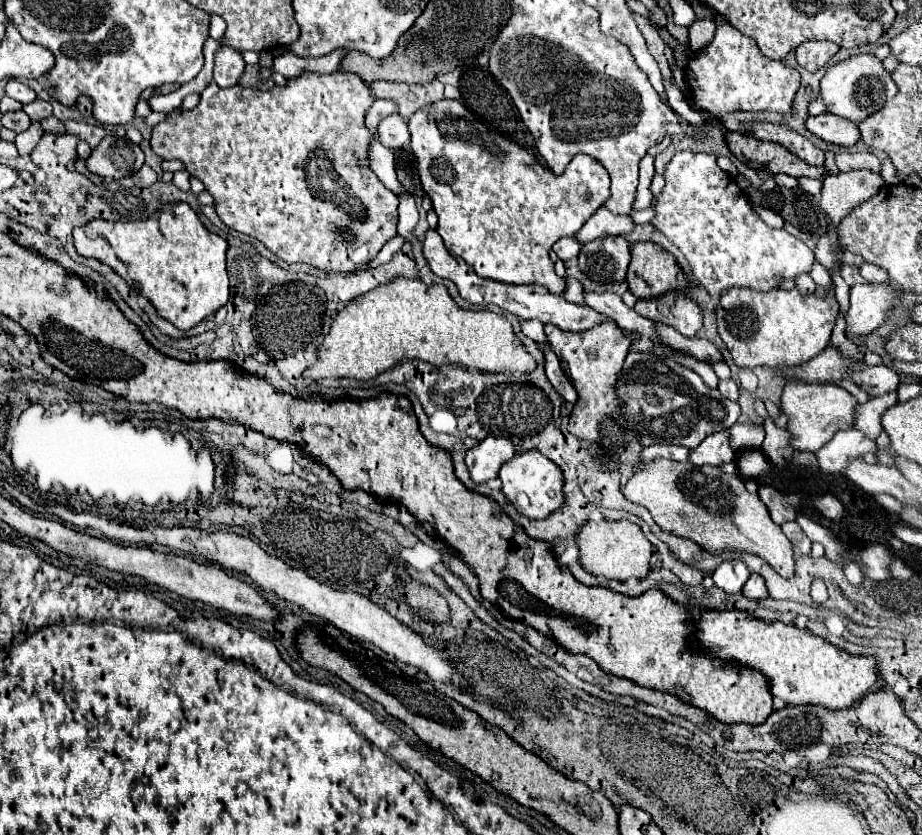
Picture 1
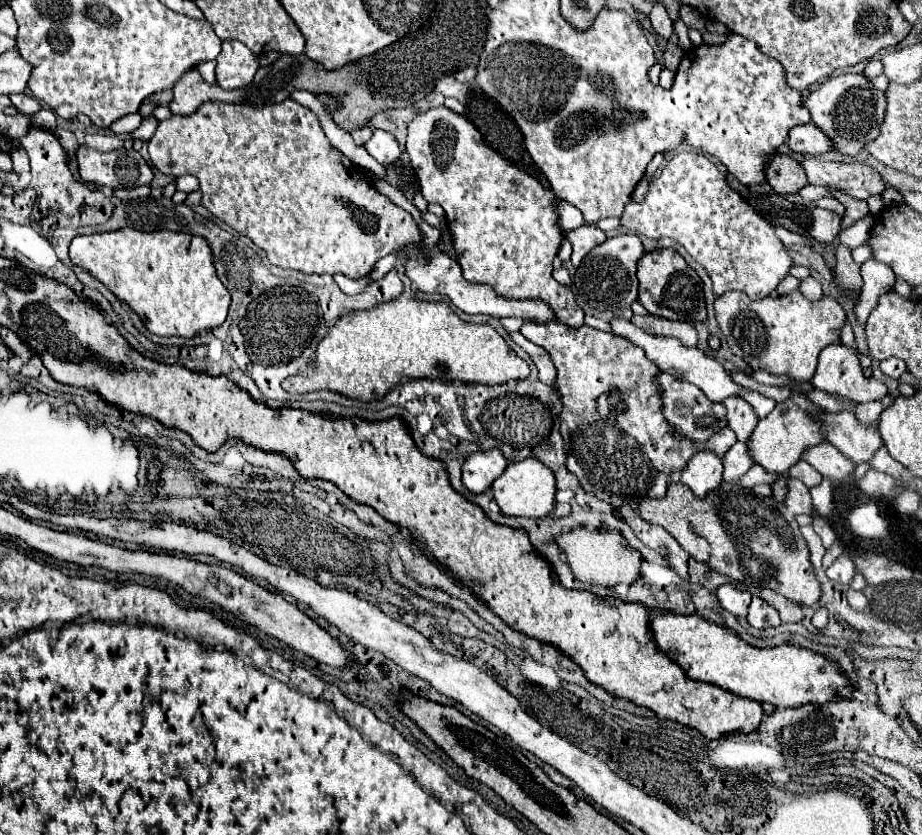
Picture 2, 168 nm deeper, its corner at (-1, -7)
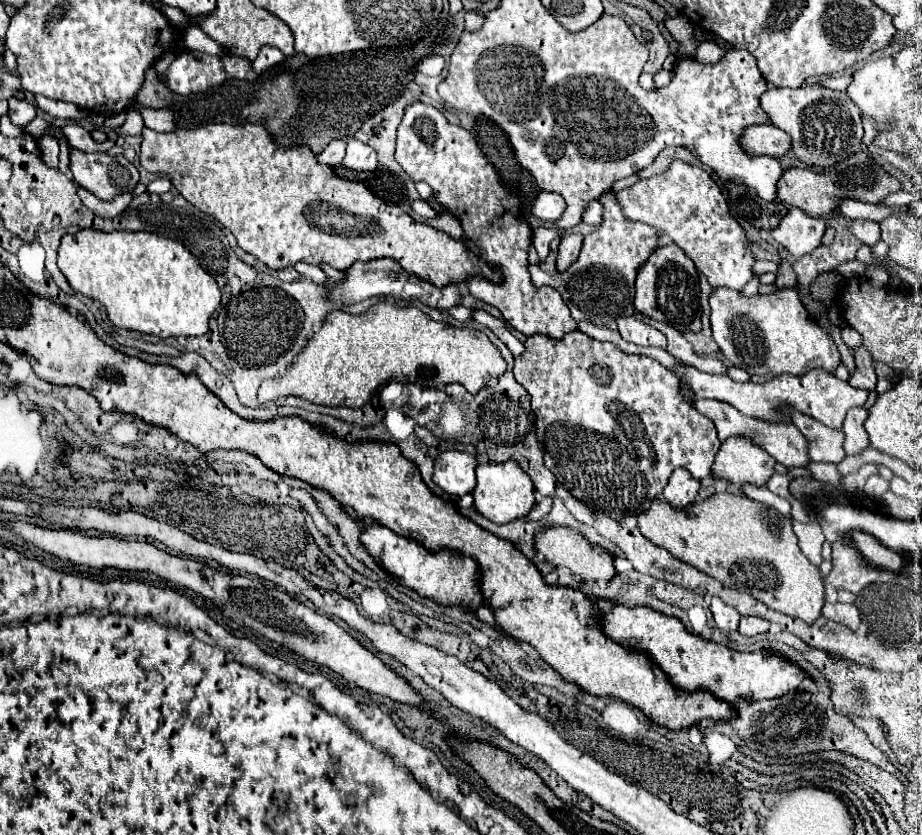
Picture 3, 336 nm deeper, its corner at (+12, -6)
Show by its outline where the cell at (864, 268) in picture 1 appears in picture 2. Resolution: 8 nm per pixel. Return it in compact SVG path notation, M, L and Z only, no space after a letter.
M867 261L861 266L863 279L863 297L859 299L855 307L855 315L859 323L865 325L869 313L879 303L879 297L893 291L895 285L895 273L889 269L889 265L877 265L875 261Z

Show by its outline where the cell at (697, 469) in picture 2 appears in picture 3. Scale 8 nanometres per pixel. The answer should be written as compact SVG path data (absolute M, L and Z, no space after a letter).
M676 468L676 472L672 472L672 476L670 476L668 486L664 488L664 498L668 500L668 504L672 508L684 510L696 502L698 490L700 490L700 482L694 480L688 470Z

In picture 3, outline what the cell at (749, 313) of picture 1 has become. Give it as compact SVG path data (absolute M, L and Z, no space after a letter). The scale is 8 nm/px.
M716 288L710 296L710 308L712 334L720 352L732 366L748 374L804 374L816 368L834 372L840 366L834 340L806 312L794 288L782 288L766 296L744 296L738 290Z

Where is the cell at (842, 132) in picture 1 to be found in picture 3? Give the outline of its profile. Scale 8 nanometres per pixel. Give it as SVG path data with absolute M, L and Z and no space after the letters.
M770 124L764 126L750 126L740 136L740 146L750 156L774 156L780 158L788 152L788 136Z

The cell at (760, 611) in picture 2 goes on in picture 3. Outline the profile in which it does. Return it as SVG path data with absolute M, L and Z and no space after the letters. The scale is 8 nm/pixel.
M744 616L744 618L740 620L738 632L744 634L744 636L758 636L758 634L768 632L768 628L770 628L770 622L768 622L768 620L758 618L758 616Z

